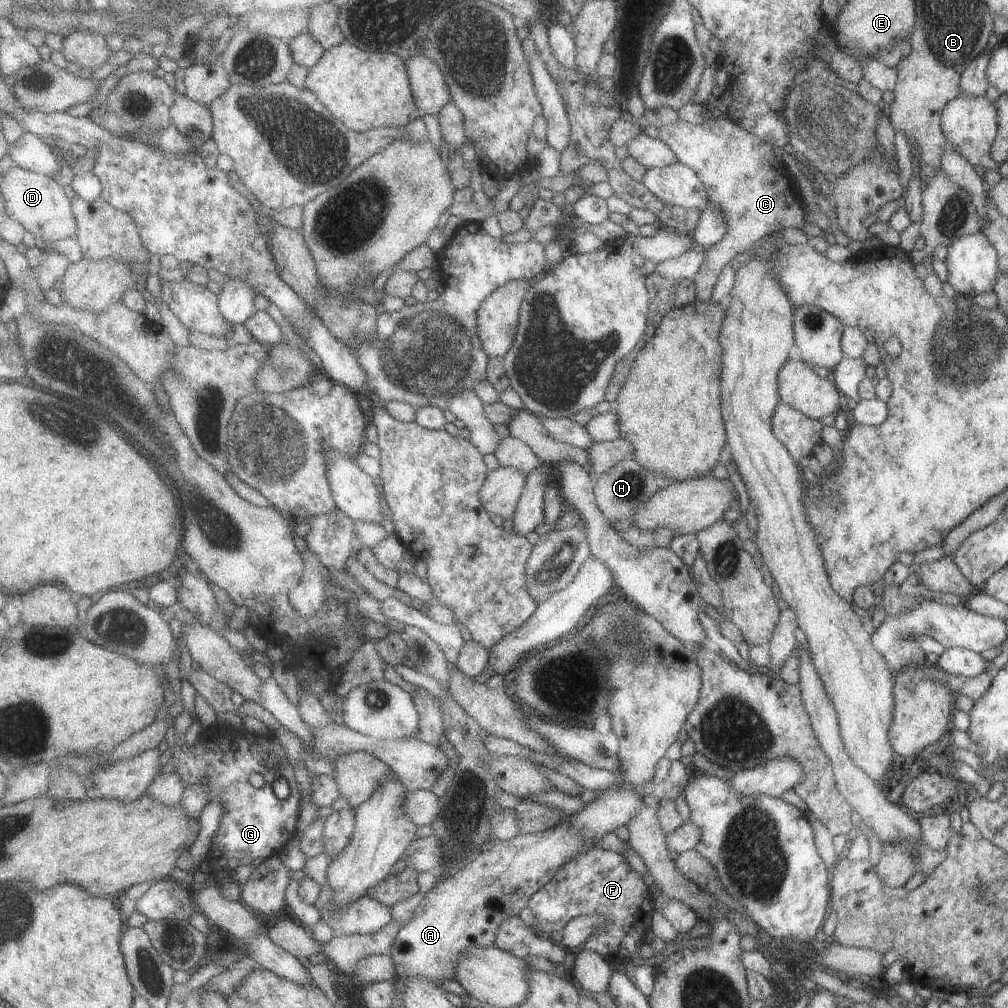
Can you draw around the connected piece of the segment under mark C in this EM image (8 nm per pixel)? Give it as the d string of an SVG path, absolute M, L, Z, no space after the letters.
M679 118L675 123L659 123L656 129L657 139L673 151L676 161L695 172L708 203L721 210L727 226L725 236L706 248L705 260L691 280L696 289L695 302L707 304L721 269L737 254L749 250L759 238L772 232L803 224L801 193L797 192L785 165L776 160L775 150L729 119L690 124Z

